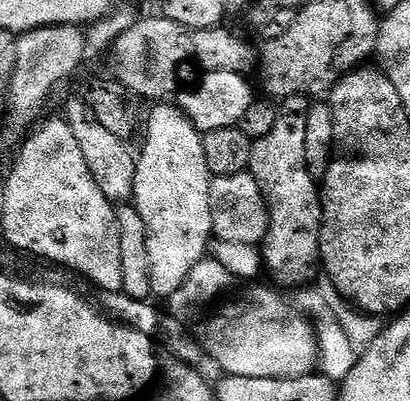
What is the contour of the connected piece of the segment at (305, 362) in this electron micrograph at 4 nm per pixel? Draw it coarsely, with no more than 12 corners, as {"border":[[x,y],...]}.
{"border":[[213,257],[173,294],[222,372],[299,378],[318,336]]}

